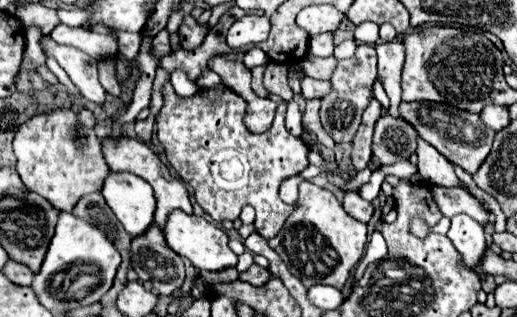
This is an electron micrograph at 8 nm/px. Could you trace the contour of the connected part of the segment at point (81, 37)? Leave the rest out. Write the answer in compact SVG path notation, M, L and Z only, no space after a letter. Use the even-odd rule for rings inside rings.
M59 24L51 32L51 38L57 44L69 44L69 46L83 50L95 60L105 58L105 56L113 56L119 46L119 40L111 34L95 34L87 28L69 28L65 24Z

